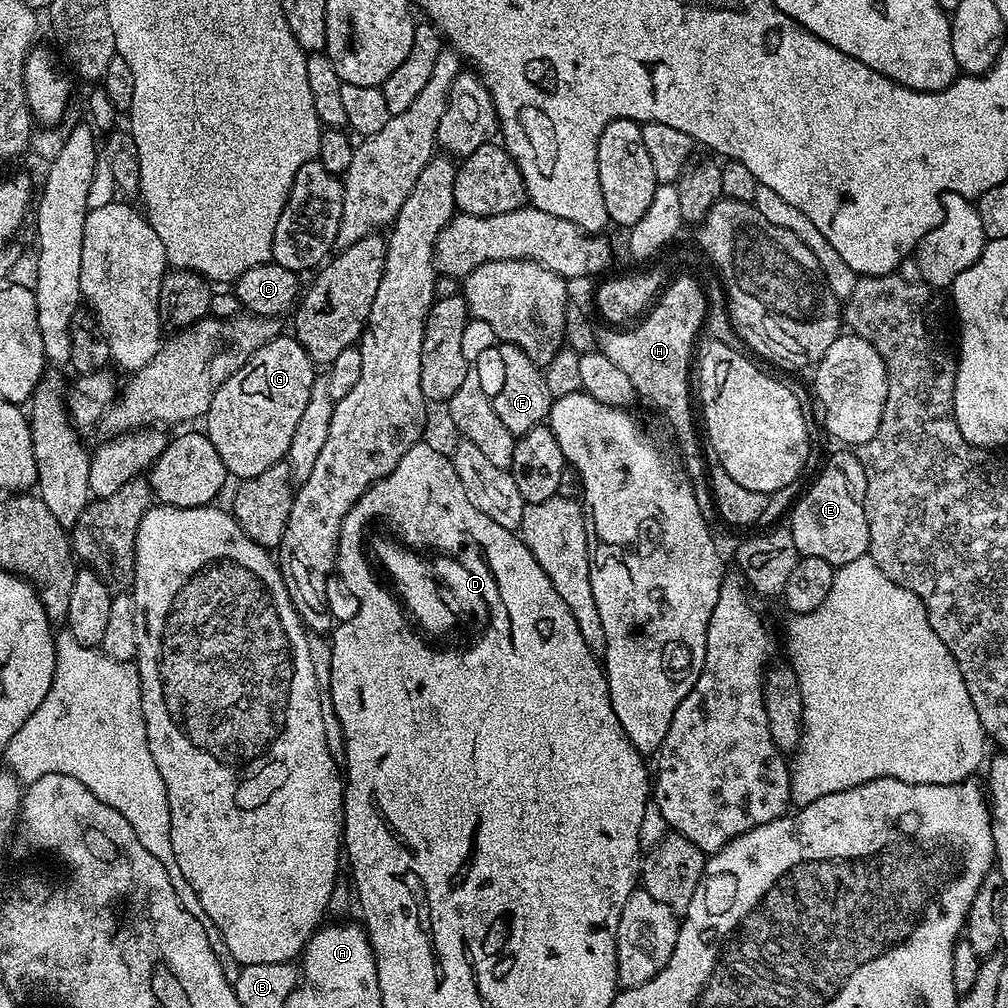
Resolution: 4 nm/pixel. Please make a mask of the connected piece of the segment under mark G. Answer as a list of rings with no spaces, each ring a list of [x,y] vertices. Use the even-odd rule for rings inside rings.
[[[281,334],[262,345],[233,376],[222,382],[208,407],[206,435],[214,450],[218,450],[218,458],[222,458],[229,477],[237,481],[249,480],[287,457],[290,438],[294,438],[294,426],[298,426],[298,418],[302,418],[306,402],[310,402],[310,390],[317,378],[317,365],[313,364],[310,354],[302,350],[295,335]]]

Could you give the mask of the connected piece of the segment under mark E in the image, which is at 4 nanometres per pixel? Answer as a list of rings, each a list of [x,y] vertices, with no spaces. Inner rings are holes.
[[[840,450],[832,457],[823,461],[818,475],[813,479],[809,488],[803,489],[802,495],[792,505],[790,517],[790,531],[794,538],[794,546],[801,556],[813,556],[823,558],[834,566],[854,562],[854,558],[862,558],[868,555],[868,523],[866,522],[866,510],[864,509],[864,495],[866,494],[866,474],[862,470],[862,462],[859,455],[852,450]]]

